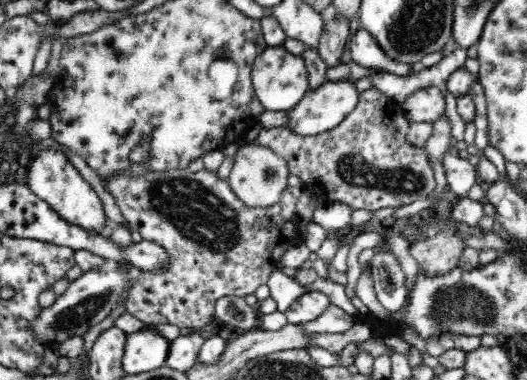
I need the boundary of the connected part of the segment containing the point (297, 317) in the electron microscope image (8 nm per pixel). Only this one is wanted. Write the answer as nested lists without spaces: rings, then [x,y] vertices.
[[[311,290],[298,296],[284,313],[289,324],[305,324],[315,320],[330,304],[328,296]]]

